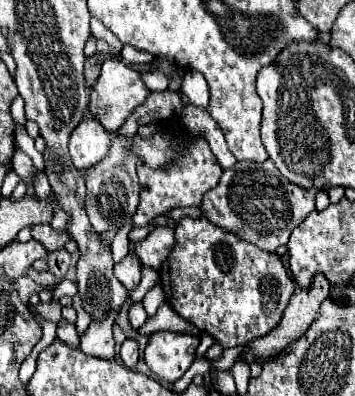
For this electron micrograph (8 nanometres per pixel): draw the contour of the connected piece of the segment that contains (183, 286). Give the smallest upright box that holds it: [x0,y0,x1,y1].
[158,216,296,348]

